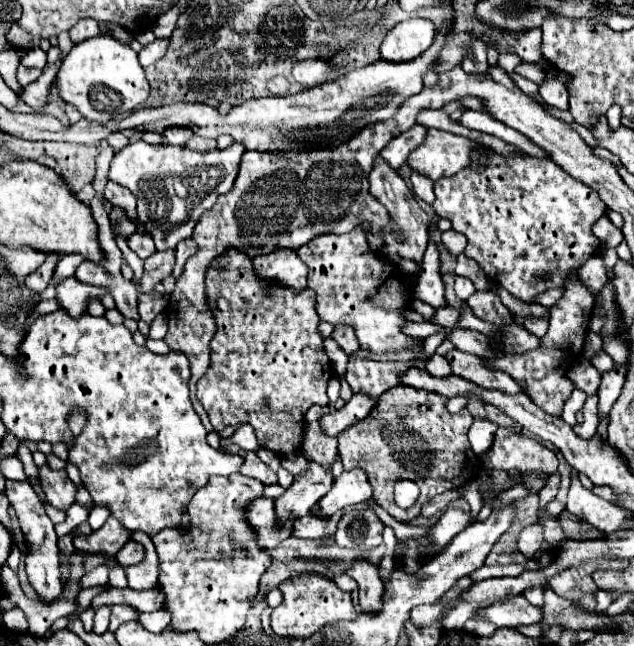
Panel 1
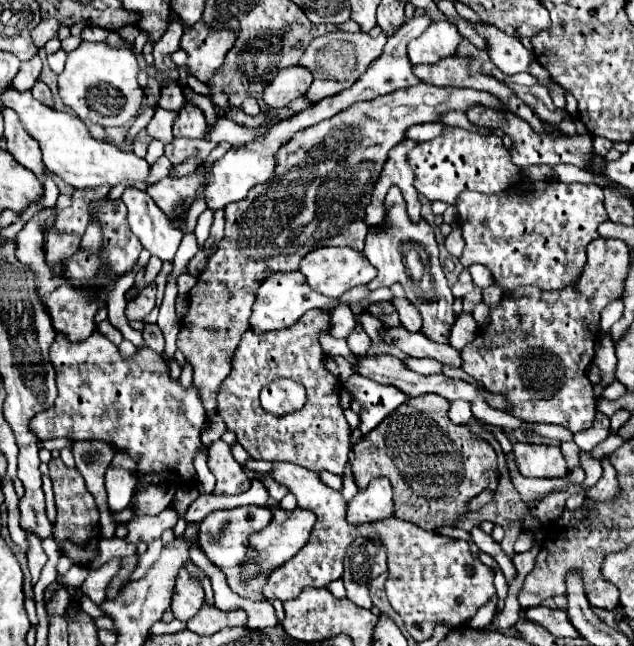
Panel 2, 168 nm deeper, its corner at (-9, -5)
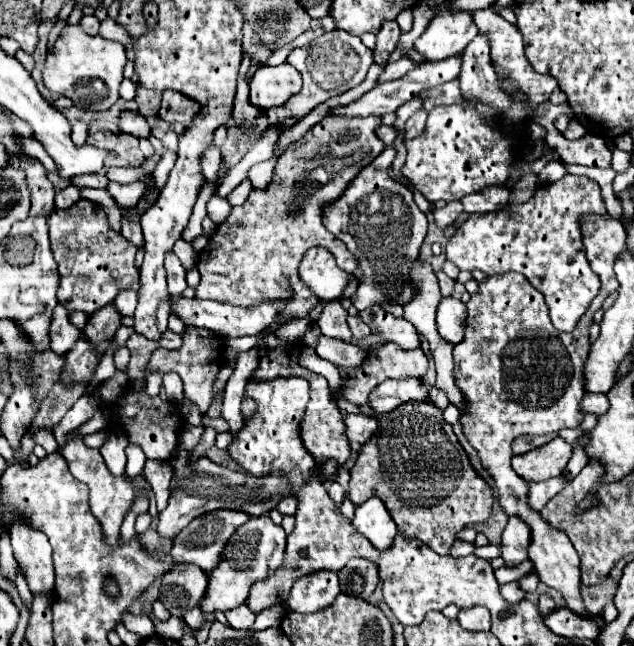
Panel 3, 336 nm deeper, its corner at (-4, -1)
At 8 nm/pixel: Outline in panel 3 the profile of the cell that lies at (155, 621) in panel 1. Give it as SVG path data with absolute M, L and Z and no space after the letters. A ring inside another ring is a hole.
M178 564L162 576L158 600L174 616L184 616L186 610L198 606L206 592L206 574L194 564Z

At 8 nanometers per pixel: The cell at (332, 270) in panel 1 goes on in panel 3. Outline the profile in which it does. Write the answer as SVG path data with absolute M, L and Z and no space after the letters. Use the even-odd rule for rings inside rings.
M312 248L306 254L306 260L300 264L300 276L304 284L322 300L334 300L344 292L350 274L336 266L334 256L324 248Z

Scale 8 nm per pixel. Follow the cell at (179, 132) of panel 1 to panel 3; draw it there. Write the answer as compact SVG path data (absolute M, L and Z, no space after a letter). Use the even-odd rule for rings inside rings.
M164 90L162 96L162 106L160 106L160 118L164 122L180 122L184 126L190 124L190 120L194 120L194 116L200 112L198 102L190 100L188 96L182 96L180 92L172 92L172 90Z

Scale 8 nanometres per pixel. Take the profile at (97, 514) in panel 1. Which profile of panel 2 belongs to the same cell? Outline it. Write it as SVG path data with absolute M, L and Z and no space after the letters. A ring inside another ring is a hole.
M107 470L105 474L105 488L109 494L109 508L113 514L125 510L133 498L135 488L135 474L125 470Z

